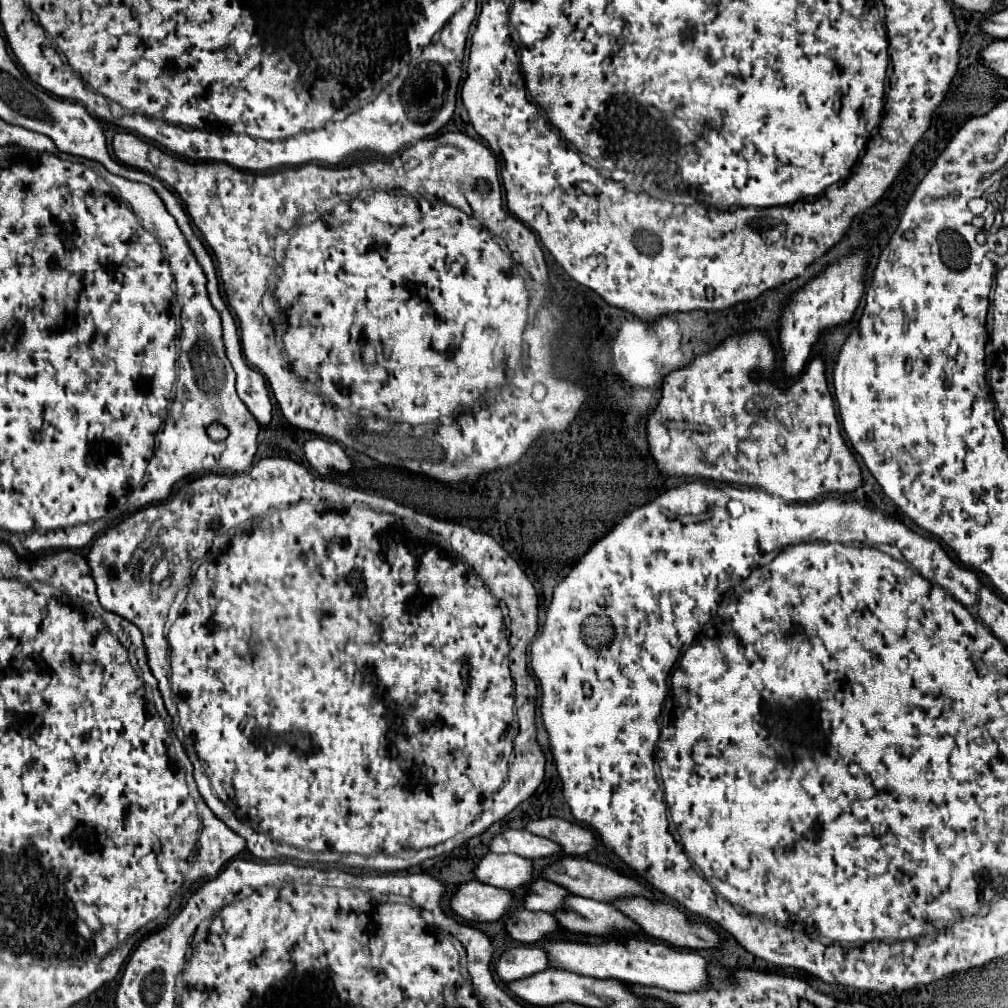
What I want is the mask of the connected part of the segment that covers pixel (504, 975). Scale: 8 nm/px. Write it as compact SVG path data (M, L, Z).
M516 946L516 948L508 948L500 956L496 964L496 974L504 982L514 982L548 968L552 968L552 964L546 950L538 946Z

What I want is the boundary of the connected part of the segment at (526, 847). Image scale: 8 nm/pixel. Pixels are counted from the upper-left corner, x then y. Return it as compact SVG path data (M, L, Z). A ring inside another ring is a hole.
M506 830L502 834L498 834L492 842L490 842L490 850L492 852L514 852L522 858L550 858L550 856L560 856L562 848L560 844L536 836L528 830Z

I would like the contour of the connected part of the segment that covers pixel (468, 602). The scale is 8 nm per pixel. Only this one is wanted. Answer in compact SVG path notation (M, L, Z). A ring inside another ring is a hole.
M279 456L262 458L248 472L236 476L206 474L182 486L174 496L164 500L164 504L146 506L136 514L132 514L130 518L110 526L104 534L96 538L96 542L88 552L88 564L92 568L92 578L96 580L98 586L100 604L114 614L126 614L128 604L132 606L132 612L152 614L152 616L124 616L124 618L128 618L132 624L136 624L142 630L148 666L154 678L158 680L158 688L164 702L168 702L168 714L174 720L174 732L194 764L194 780L198 784L204 802L218 820L222 820L228 828L232 828L238 836L246 840L246 848L256 858L262 860L288 858L308 864L346 864L350 868L372 868L384 872L406 870L428 858L440 856L444 852L452 852L452 848L456 848L456 844L460 844L462 840L482 834L484 830L490 828L490 824L502 820L520 802L528 800L540 786L544 778L546 758L536 740L538 688L534 678L528 674L528 660L526 660L528 646L532 644L538 632L538 594L532 582L528 580L528 576L524 574L524 570L492 536L474 532L468 526L424 516L424 513L416 512L409 506L398 504L390 498L343 486L339 482L312 474L304 464ZM400 516L410 518L414 524L420 524L434 534L430 534L420 526L414 526L412 522L408 524L408 520L402 520ZM186 520L196 522L194 524L196 530L204 534L210 532L212 538L210 542L206 538L202 548L196 552L202 554L202 558L198 558L192 564L190 580L176 590L174 600L172 600L174 590L170 590L170 584L168 586L154 584L152 588L124 586L122 550L138 550L138 546L146 540L148 542L154 540L154 544L160 542L156 554L160 556L164 552L164 558L170 562L170 570L178 570L178 566L172 568L170 532L176 532L176 524L190 524ZM104 534L116 534L114 538L110 536L108 540L110 542L114 540L114 544L118 544L118 548L112 548L108 556L108 568L104 568ZM446 540L460 556L464 556L464 560L480 574L482 580L450 548ZM150 594L154 594L156 598L150 600ZM169 628L170 632L167 636L166 630Z

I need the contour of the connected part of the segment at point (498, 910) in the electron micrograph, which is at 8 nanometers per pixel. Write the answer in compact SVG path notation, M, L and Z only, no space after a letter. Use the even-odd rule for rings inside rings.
M474 880L458 888L450 906L466 922L496 922L508 912L512 900L512 890Z

